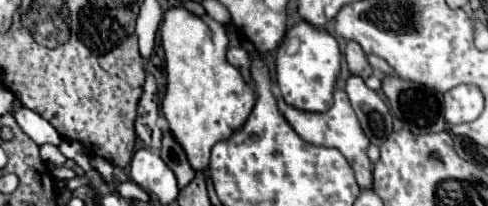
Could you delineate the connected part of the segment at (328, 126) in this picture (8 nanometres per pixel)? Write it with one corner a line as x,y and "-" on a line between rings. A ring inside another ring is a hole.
336,89
334,91
334,105
324,111
324,113
306,113
306,111
298,111
296,107
290,107
288,103
284,103
284,99
278,99
278,109
282,111
282,115
286,117
286,121
292,125
292,129
306,141
306,143
312,143
312,145
322,145
322,147
334,147
338,149
346,161
350,163
350,167
354,169
356,173
356,181
360,185
360,189
366,189
366,187
372,187
372,163
366,155
366,149
370,145
370,141
366,139
360,123
358,123
358,117
354,115
354,109
350,107
350,101
348,101
348,95
346,91
342,89

